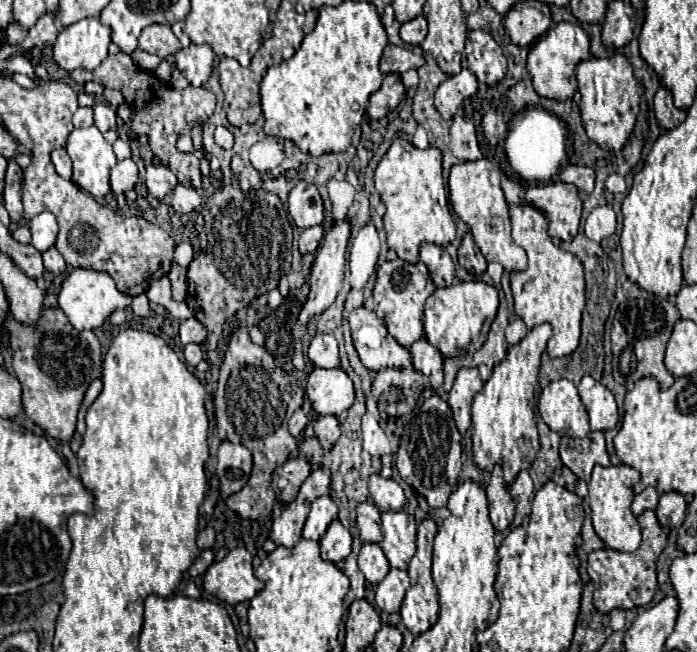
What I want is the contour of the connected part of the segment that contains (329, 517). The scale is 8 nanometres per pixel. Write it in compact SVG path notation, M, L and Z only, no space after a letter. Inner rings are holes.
M331 496L317 498L311 504L311 512L303 528L303 538L319 542L335 518L337 518L337 504L331 500Z

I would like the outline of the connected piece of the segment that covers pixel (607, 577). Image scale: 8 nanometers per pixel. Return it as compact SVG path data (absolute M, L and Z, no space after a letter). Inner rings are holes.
M645 510L639 516L639 526L641 526L641 546L635 552L617 552L603 548L589 554L587 572L595 584L593 604L601 614L609 614L615 608L631 610L637 606L647 606L657 590L655 562L667 544L667 536L659 526L653 510Z

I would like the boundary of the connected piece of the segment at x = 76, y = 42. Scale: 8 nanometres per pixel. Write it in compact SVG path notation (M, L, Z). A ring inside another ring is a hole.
M85 18L61 32L53 46L53 60L63 70L93 70L107 58L111 28L99 18Z

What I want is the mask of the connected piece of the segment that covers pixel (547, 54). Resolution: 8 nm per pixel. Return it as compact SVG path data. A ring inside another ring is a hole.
M557 22L553 24L545 34L537 38L533 48L527 56L527 70L533 80L533 88L539 96L553 98L553 100L567 100L573 98L577 90L577 78L575 78L575 66L577 62L589 58L589 36L579 24L571 22Z

